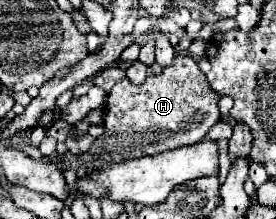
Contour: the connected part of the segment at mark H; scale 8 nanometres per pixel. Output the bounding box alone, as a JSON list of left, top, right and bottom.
[54,53,220,167]

